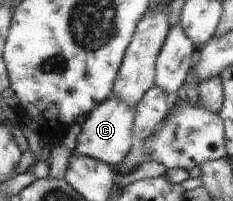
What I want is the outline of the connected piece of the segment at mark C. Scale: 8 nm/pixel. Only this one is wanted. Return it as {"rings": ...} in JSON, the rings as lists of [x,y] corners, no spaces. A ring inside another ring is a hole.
{"rings":[[[111,95],[85,115],[76,137],[73,154],[91,156],[103,163],[115,167],[127,155],[134,143],[132,137],[134,107],[125,105],[120,99]]]}

